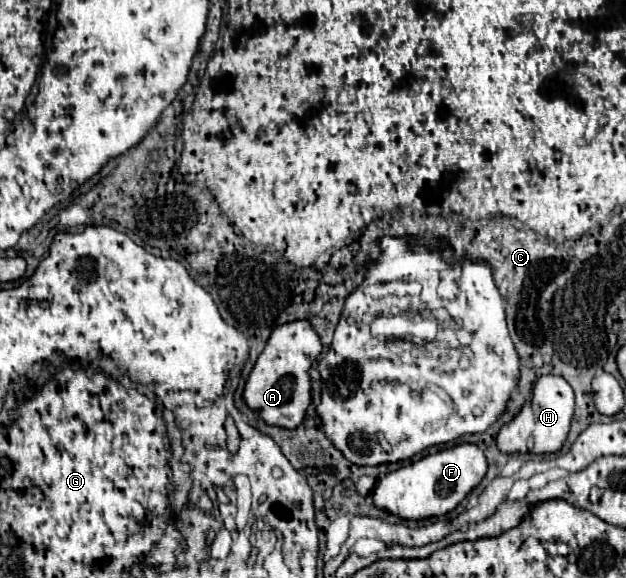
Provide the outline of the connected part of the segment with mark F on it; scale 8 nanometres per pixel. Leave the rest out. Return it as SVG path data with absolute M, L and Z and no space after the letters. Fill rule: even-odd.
M459 444L437 454L423 456L415 462L401 466L399 470L387 472L377 480L373 490L373 502L379 508L397 514L407 520L421 520L429 516L443 516L451 512L485 476L487 458L475 444Z

